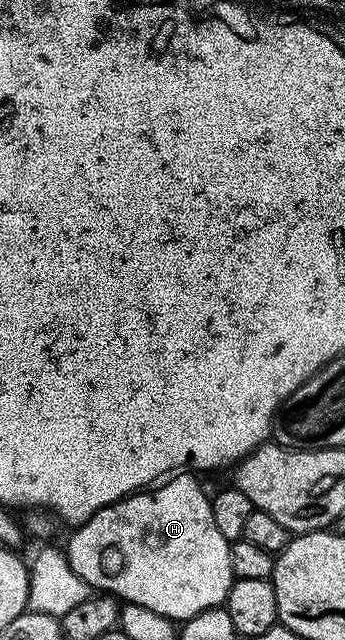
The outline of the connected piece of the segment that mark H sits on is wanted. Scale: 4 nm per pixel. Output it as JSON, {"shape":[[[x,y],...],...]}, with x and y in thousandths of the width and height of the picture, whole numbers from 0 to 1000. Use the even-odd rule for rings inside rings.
{"shape":[[[504,739],[452,763],[420,763],[325,784],[214,827],[223,830],[200,841],[194,870],[249,916],[322,928],[354,942],[426,950],[513,975],[533,975],[594,953],[632,952],[649,942],[681,908],[664,861],[670,848],[623,825],[609,773],[594,773],[559,741],[568,739]]]}

